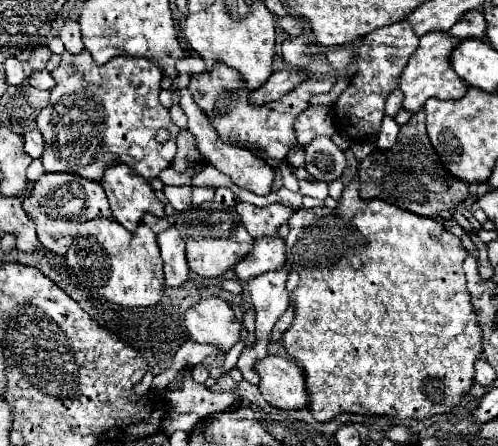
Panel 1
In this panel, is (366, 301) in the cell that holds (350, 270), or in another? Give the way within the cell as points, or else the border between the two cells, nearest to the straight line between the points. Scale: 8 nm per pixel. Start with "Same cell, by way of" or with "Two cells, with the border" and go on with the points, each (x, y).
Same cell, by way of (348, 293)

